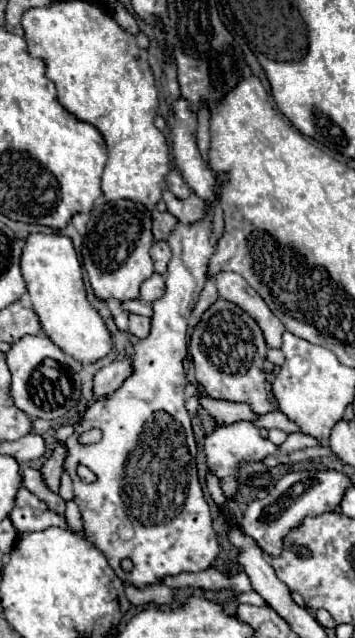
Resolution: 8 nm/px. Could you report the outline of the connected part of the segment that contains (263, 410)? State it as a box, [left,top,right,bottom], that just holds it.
[189,298,277,416]

